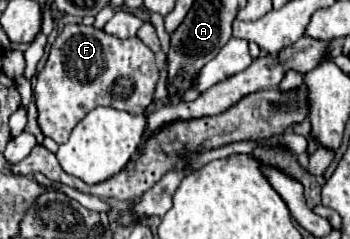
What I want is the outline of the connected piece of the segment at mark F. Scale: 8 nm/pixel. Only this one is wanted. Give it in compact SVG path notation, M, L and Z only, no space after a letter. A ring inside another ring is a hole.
M66 25L56 37L44 69L36 75L36 107L42 133L56 143L66 143L76 123L94 107L114 107L142 115L152 103L158 81L154 53L138 39L110 37L102 29Z

